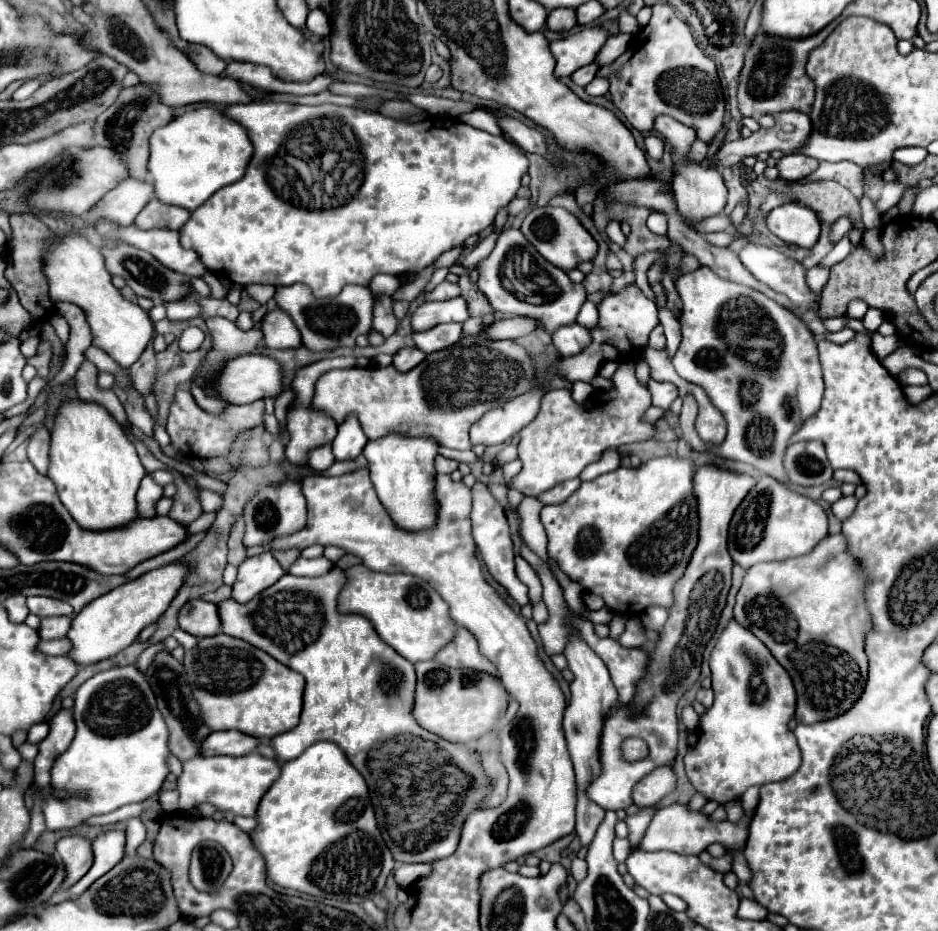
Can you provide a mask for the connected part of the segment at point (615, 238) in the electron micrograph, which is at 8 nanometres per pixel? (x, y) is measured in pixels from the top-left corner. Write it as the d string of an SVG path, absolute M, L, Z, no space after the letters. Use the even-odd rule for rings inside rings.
M614 220L608 222L608 226L606 226L606 234L608 234L610 242L614 242L614 244L618 244L618 246L624 246L624 244L626 244L626 236L622 234L618 222L614 222Z

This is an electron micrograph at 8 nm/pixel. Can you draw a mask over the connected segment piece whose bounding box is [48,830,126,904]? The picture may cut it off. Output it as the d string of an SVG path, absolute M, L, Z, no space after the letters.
M108 830L108 832L100 832L94 840L92 840L92 854L94 854L94 862L90 866L90 870L86 872L86 876L82 876L74 886L70 886L68 890L60 890L56 892L48 904L58 904L64 900L72 900L76 896L80 896L94 880L98 880L100 876L104 876L108 870L112 870L122 858L124 858L124 844L126 844L126 834L124 830Z

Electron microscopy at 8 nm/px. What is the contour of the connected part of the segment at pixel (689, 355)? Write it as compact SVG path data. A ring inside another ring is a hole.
M700 266L696 272L684 274L676 280L676 292L682 300L682 342L672 358L672 366L686 380L700 384L710 402L722 412L728 434L720 446L708 446L702 442L688 442L696 452L714 452L718 458L746 462L780 482L788 482L782 458L790 436L802 426L802 422L820 410L824 394L822 364L818 360L816 340L806 322L770 300L766 294L746 288L744 284L720 278L708 266Z

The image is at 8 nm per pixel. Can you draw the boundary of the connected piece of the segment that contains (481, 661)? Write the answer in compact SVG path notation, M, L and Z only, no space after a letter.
M456 628L454 640L450 640L450 644L440 648L438 654L434 656L434 660L440 664L446 664L450 668L472 668L478 672L498 674L496 668L492 666L492 662L486 660L478 652L478 644L476 644L474 636L470 636L470 632L464 628Z

